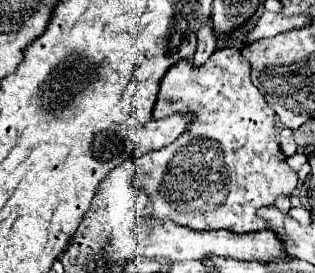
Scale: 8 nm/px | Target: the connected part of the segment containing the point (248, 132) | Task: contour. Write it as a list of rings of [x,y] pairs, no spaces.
[[[222,47],[222,49],[216,49],[212,53],[212,57],[200,65],[200,67],[194,67],[192,61],[180,61],[180,63],[174,63],[166,75],[162,77],[160,81],[160,91],[158,91],[158,101],[154,105],[154,119],[164,119],[164,117],[170,117],[170,115],[176,115],[180,111],[190,111],[194,115],[194,121],[188,125],[188,131],[184,131],[174,143],[169,144],[168,147],[162,147],[158,151],[152,151],[152,153],[146,153],[146,155],[140,155],[136,159],[138,163],[138,177],[136,177],[136,185],[142,187],[146,193],[148,193],[148,199],[150,199],[150,207],[152,207],[152,213],[160,219],[170,219],[178,225],[186,225],[190,229],[207,231],[212,229],[224,229],[232,231],[234,233],[250,233],[254,231],[260,231],[260,229],[268,229],[268,221],[258,217],[258,209],[262,207],[274,207],[276,199],[278,197],[290,197],[292,191],[296,189],[296,183],[298,183],[298,177],[296,173],[288,167],[286,163],[286,155],[280,151],[280,145],[276,141],[276,113],[272,111],[272,107],[264,101],[264,95],[258,91],[258,87],[252,85],[250,81],[250,63],[242,57],[240,49],[236,47]]]

